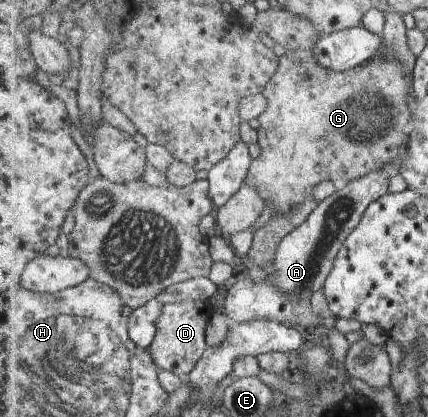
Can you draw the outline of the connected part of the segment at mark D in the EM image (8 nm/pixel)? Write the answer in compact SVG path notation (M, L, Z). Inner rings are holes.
M202 301L175 302L163 307L157 323L155 340L149 347L153 360L160 369L177 373L181 377L188 375L203 358L209 348L207 342L207 325L216 311L210 303Z

